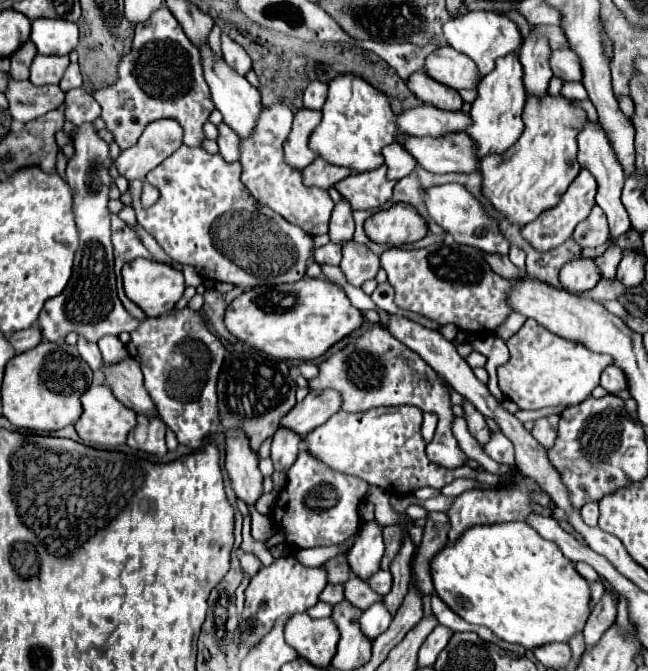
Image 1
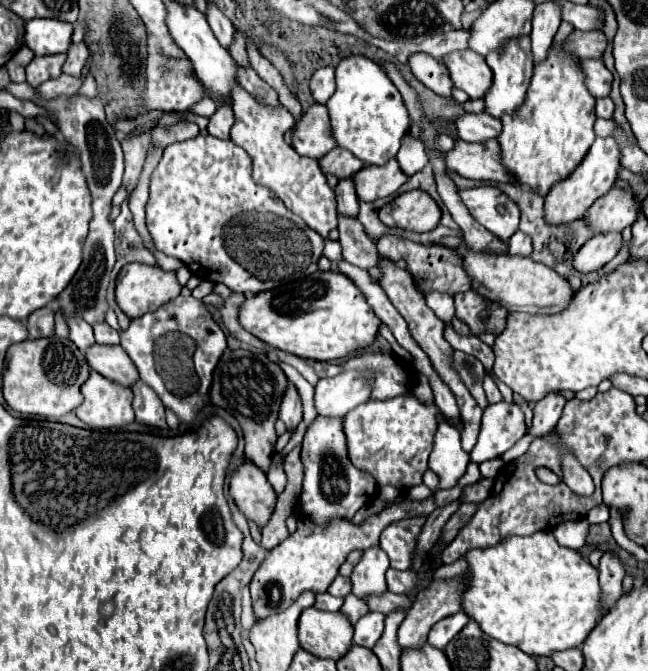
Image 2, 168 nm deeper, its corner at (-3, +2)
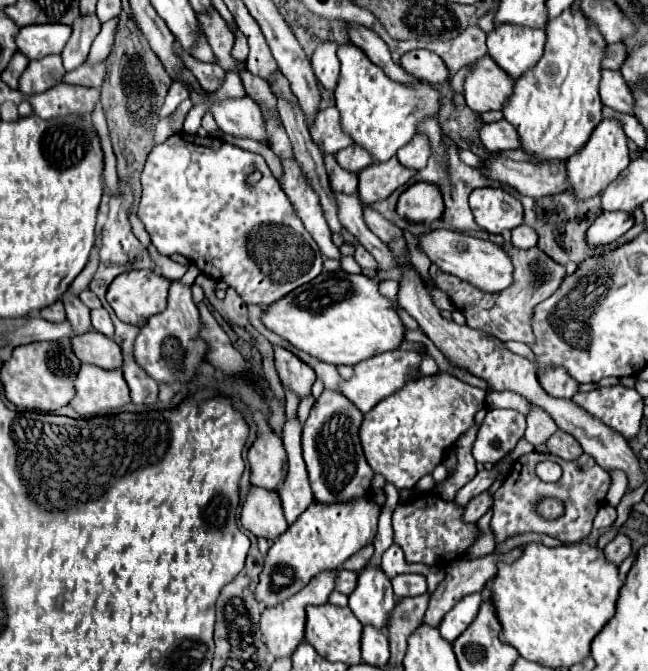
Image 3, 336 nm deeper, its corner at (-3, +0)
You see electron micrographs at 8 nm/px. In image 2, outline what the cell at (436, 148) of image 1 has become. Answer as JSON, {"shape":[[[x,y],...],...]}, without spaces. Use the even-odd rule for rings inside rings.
{"shape":[[[458,140],[456,148],[444,154],[444,162],[448,170],[454,170],[464,178],[486,182],[512,182],[512,174],[508,174],[504,166],[500,166],[500,146],[496,140],[488,140],[482,144]]]}

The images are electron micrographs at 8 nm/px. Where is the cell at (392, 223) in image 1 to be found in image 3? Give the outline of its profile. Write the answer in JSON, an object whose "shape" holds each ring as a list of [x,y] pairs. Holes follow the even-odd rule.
{"shape":[[[416,182],[400,194],[396,212],[404,220],[410,220],[416,224],[430,224],[444,214],[440,190],[432,184]]]}

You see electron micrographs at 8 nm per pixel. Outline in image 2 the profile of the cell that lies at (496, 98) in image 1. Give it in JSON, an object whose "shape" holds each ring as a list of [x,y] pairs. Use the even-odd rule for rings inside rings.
{"shape":[[[512,38],[512,42],[508,42],[508,46],[504,46],[504,50],[500,50],[500,54],[488,54],[486,58],[488,66],[494,72],[494,82],[492,88],[486,94],[486,114],[492,114],[496,118],[500,118],[502,114],[512,114],[526,98],[526,90],[528,90],[528,82],[532,80],[532,50],[530,50],[530,38]]]}

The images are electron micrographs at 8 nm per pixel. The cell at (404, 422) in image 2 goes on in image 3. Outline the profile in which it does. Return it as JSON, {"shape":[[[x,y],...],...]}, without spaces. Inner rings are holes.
{"shape":[[[444,372],[408,382],[364,414],[360,444],[368,466],[398,490],[414,488],[414,484],[430,474],[434,466],[442,462],[444,452],[448,452],[448,448],[474,424],[474,414],[484,408],[484,396],[486,390],[464,384],[456,376]]]}

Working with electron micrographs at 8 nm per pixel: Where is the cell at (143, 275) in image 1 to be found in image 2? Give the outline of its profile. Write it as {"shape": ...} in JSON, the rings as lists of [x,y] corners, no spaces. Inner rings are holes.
{"shape":[[[128,264],[120,270],[114,286],[116,304],[128,318],[158,310],[180,294],[176,272],[164,272],[160,266]]]}

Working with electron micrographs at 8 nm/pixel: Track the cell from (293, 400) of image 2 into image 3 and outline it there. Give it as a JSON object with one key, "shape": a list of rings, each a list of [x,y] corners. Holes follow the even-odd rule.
{"shape":[[[274,348],[274,354],[276,354],[276,372],[280,376],[280,384],[284,388],[290,388],[300,400],[310,396],[310,388],[316,380],[314,370],[284,348]]]}

